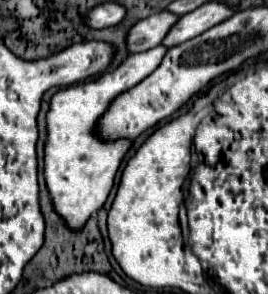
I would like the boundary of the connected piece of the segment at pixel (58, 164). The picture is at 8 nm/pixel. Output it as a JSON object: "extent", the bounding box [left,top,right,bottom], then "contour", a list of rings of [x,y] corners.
{"extent":[45,46,165,230],"contour":[[[155,46],[147,52],[127,56],[117,68],[103,72],[99,78],[63,88],[53,94],[47,112],[47,140],[45,140],[45,184],[53,210],[63,218],[71,230],[81,230],[93,212],[101,210],[113,188],[117,168],[129,150],[129,140],[105,142],[95,136],[95,124],[109,108],[111,100],[121,92],[137,86],[147,78],[163,60],[165,46]]]}

